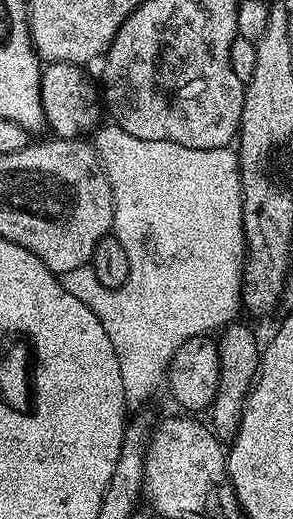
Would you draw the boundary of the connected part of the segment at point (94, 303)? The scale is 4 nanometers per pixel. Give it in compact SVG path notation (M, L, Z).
M114 123L105 125L100 126L94 132L91 144L102 165L103 172L106 174L106 179L109 181L110 192L113 193L114 225L112 234L123 245L129 257L129 277L126 278L123 287L106 287L101 285L101 281L97 281L97 273L88 265L69 269L69 273L65 273L61 278L64 289L68 293L73 293L73 297L77 297L77 301L81 301L81 305L88 307L97 317L97 321L101 321L105 333L109 333L109 341L113 341L113 349L117 353L117 361L121 365L121 385L125 385L125 397L128 404L135 405L135 403L149 402L158 393L159 386L161 388L164 386L175 351L181 349L181 345L185 345L185 341L198 335L218 332L240 316L238 313L243 307L244 257L247 251L244 227L239 227L239 223L244 223L243 186L241 183L231 183L231 179L227 179L227 175L231 175L231 171L240 171L238 154L232 148L190 149L188 146L178 145L171 141L144 141L133 137L131 133L126 133Z

